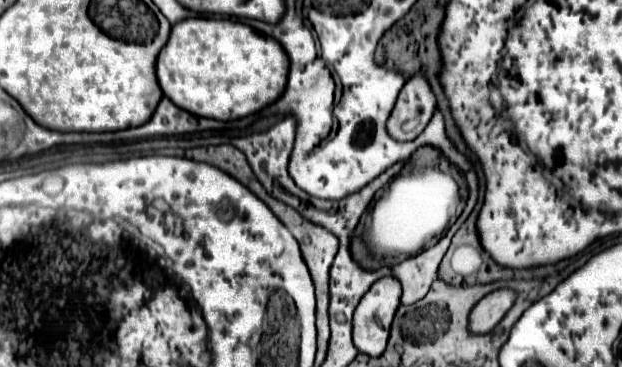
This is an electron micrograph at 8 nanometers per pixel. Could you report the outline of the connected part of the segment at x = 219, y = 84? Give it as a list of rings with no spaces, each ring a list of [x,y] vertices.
[[[197,17],[175,23],[157,59],[157,79],[163,95],[197,117],[217,121],[243,119],[271,105],[285,91],[287,73],[289,57],[275,39],[227,19]]]

